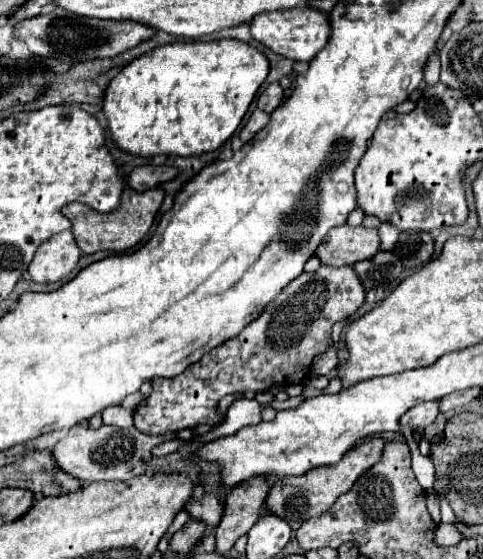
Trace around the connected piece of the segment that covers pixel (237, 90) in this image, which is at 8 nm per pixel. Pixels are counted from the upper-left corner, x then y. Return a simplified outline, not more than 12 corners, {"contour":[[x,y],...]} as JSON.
{"contour":[[244,41],[170,43],[106,87],[120,149],[192,157],[270,73]]}

